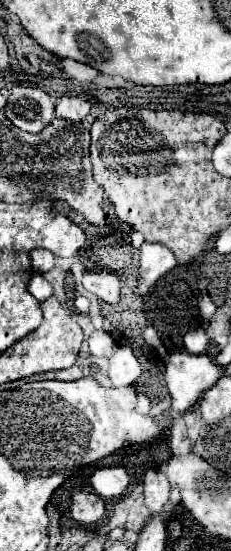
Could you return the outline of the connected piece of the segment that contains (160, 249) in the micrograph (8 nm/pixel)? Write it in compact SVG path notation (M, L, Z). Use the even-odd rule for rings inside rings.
M144 243L140 251L142 251L142 255L140 255L142 283L154 285L154 281L158 281L158 277L164 277L178 265L174 253L170 253L170 249L166 249L160 243Z

